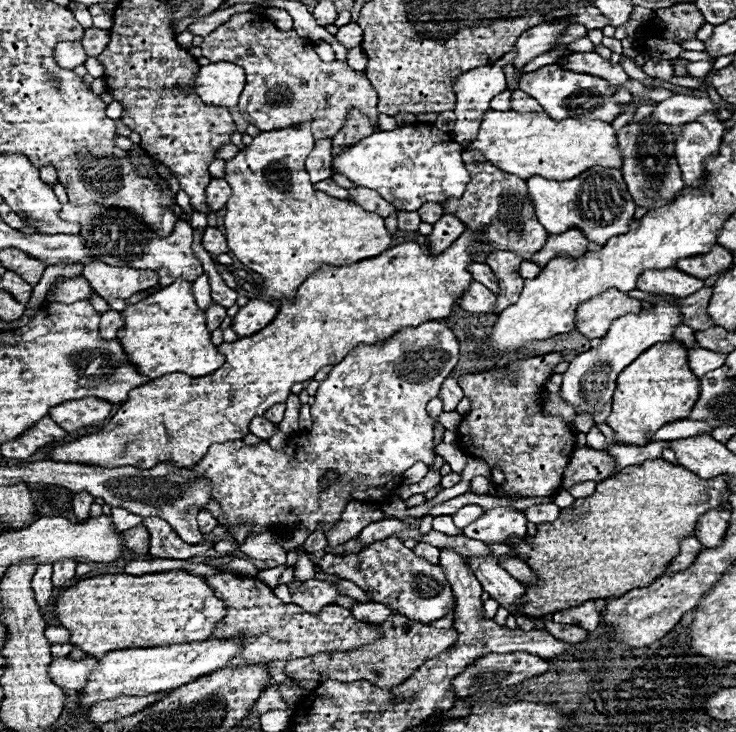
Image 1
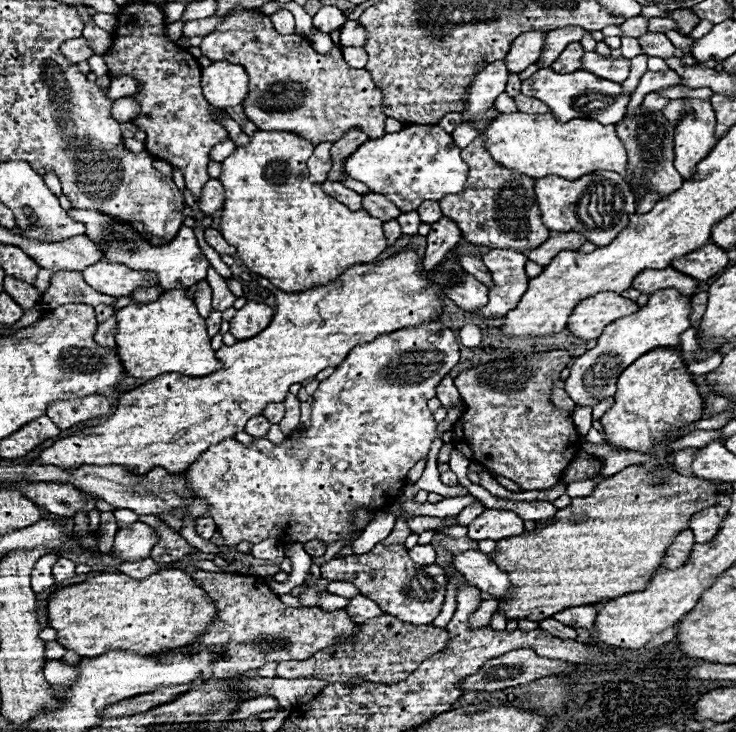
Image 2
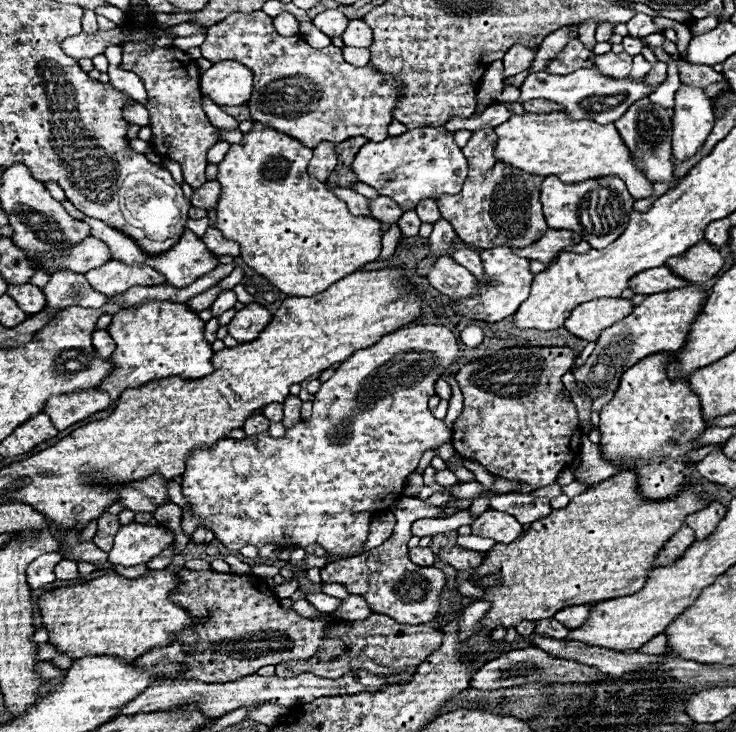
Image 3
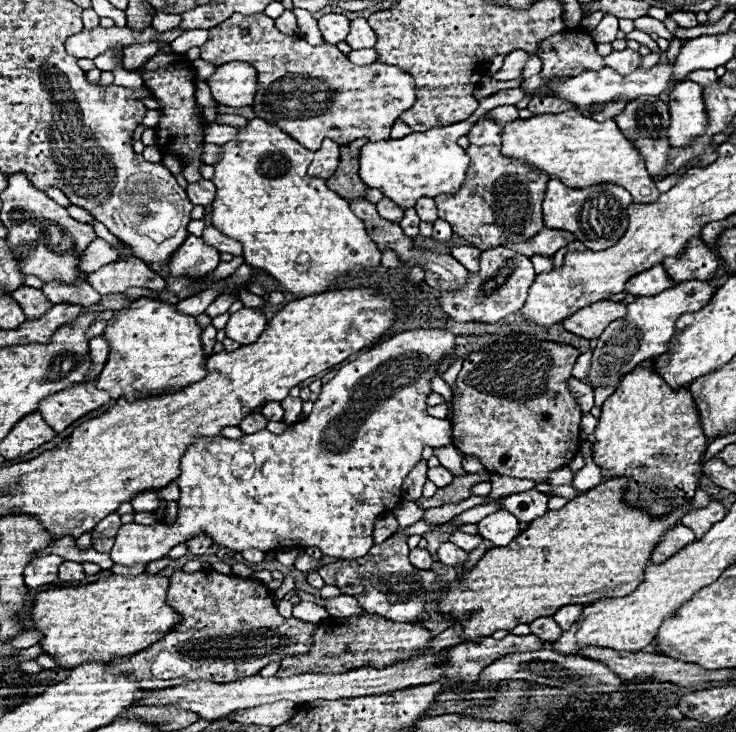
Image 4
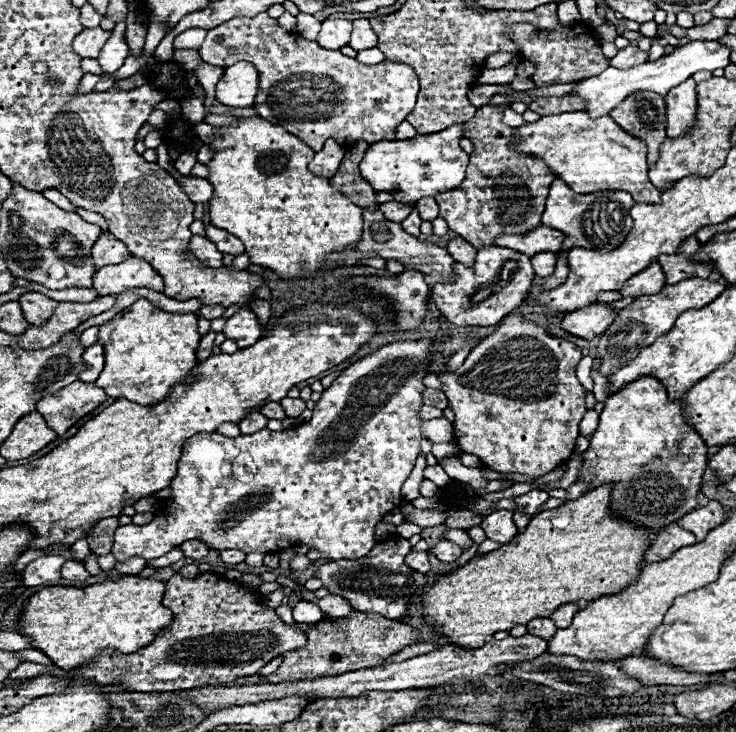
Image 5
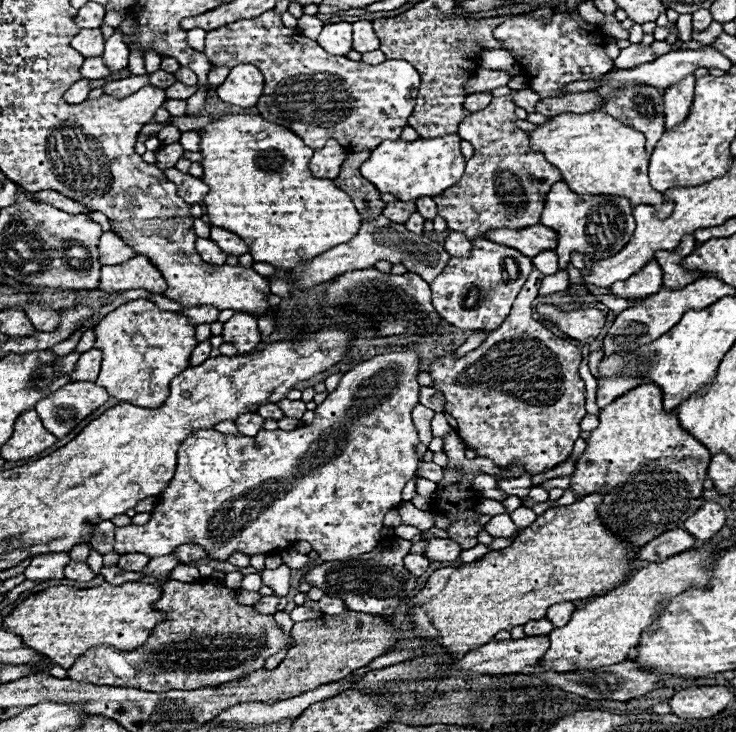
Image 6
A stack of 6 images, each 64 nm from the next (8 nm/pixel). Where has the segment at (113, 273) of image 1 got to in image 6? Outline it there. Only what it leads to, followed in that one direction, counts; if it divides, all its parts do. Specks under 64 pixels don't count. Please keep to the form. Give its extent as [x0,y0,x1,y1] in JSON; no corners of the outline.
[98,256,166,294]

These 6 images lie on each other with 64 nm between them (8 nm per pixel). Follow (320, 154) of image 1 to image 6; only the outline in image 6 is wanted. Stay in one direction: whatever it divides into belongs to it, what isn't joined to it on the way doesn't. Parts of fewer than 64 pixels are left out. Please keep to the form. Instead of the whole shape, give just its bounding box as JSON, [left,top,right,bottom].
[310,138,348,180]

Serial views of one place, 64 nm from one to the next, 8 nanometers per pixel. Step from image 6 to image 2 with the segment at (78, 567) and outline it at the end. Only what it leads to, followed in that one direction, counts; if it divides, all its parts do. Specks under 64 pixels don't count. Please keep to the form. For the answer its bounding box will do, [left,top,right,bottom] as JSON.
[54,558,76,582]

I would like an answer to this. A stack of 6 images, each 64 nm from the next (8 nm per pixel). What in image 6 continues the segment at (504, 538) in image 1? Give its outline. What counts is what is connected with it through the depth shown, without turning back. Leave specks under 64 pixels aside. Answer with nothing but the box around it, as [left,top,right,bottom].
[484,514,518,538]

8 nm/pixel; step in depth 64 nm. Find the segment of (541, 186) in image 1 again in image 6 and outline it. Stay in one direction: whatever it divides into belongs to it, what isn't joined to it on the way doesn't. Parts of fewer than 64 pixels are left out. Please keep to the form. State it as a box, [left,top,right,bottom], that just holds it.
[542,182,636,268]

